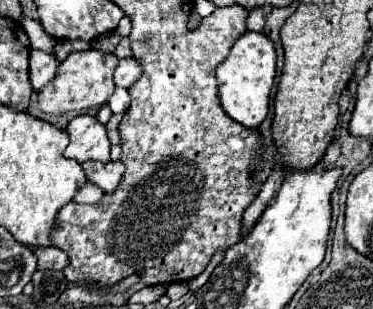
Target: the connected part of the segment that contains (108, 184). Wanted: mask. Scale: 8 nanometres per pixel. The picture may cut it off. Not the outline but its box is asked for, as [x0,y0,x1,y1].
[82,162,124,194]

